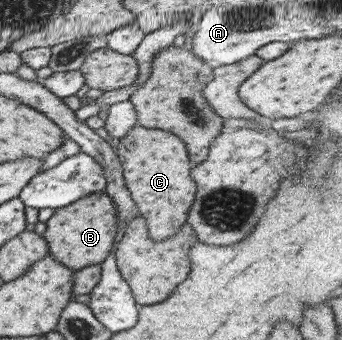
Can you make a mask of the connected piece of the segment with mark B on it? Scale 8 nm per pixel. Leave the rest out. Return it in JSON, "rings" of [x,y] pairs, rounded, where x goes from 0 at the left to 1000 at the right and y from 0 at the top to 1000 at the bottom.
{"rings":[[[313,565],[254,571],[190,609],[158,615],[135,650],[132,682],[123,691],[137,715],[143,744],[170,776],[213,800],[292,779],[295,768],[327,741],[330,703],[342,676],[336,653],[336,606]]]}

